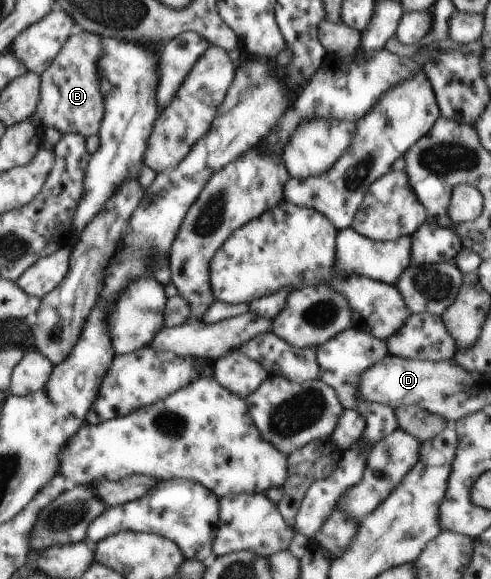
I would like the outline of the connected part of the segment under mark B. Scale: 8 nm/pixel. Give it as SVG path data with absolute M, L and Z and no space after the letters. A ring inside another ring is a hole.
M77 30L60 47L49 67L40 75L40 102L29 121L41 132L55 127L61 134L81 134L85 139L99 133L105 103L99 89L97 59L101 57L101 37L94 33Z

